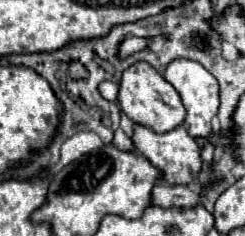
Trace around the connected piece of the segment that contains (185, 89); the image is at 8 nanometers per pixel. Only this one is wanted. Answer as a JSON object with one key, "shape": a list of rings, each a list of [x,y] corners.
{"shape":[[[177,58],[165,68],[163,78],[181,96],[181,102],[187,110],[187,118],[185,118],[185,124],[189,126],[187,132],[193,138],[209,138],[211,136],[211,118],[217,114],[217,108],[219,108],[219,84],[213,78],[213,74],[209,74],[199,62],[193,62],[187,58]]]}

